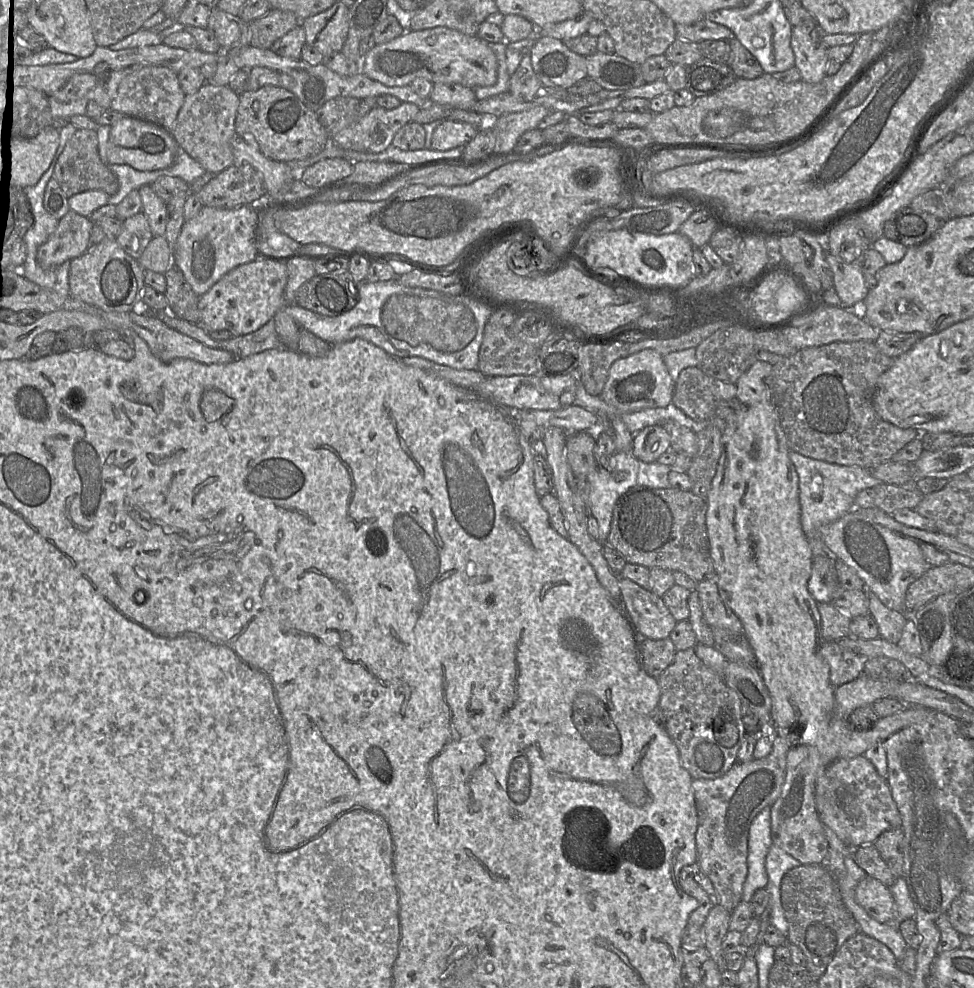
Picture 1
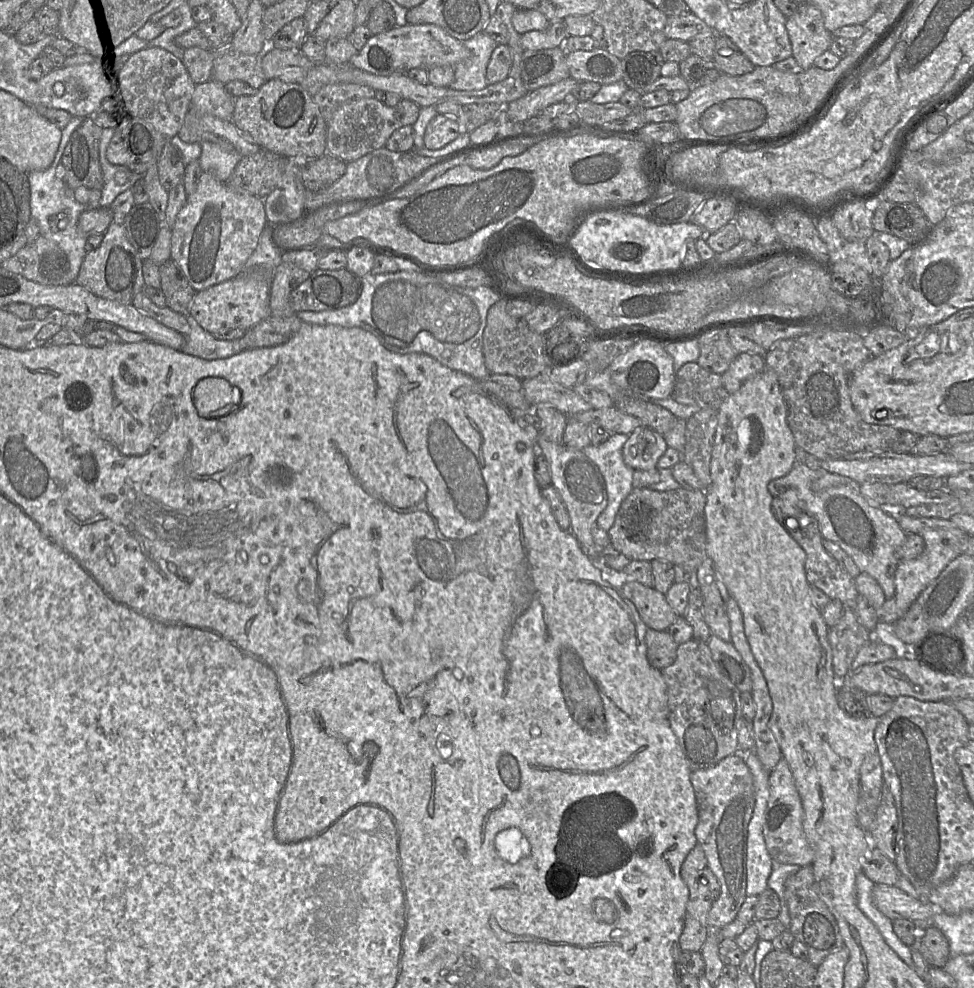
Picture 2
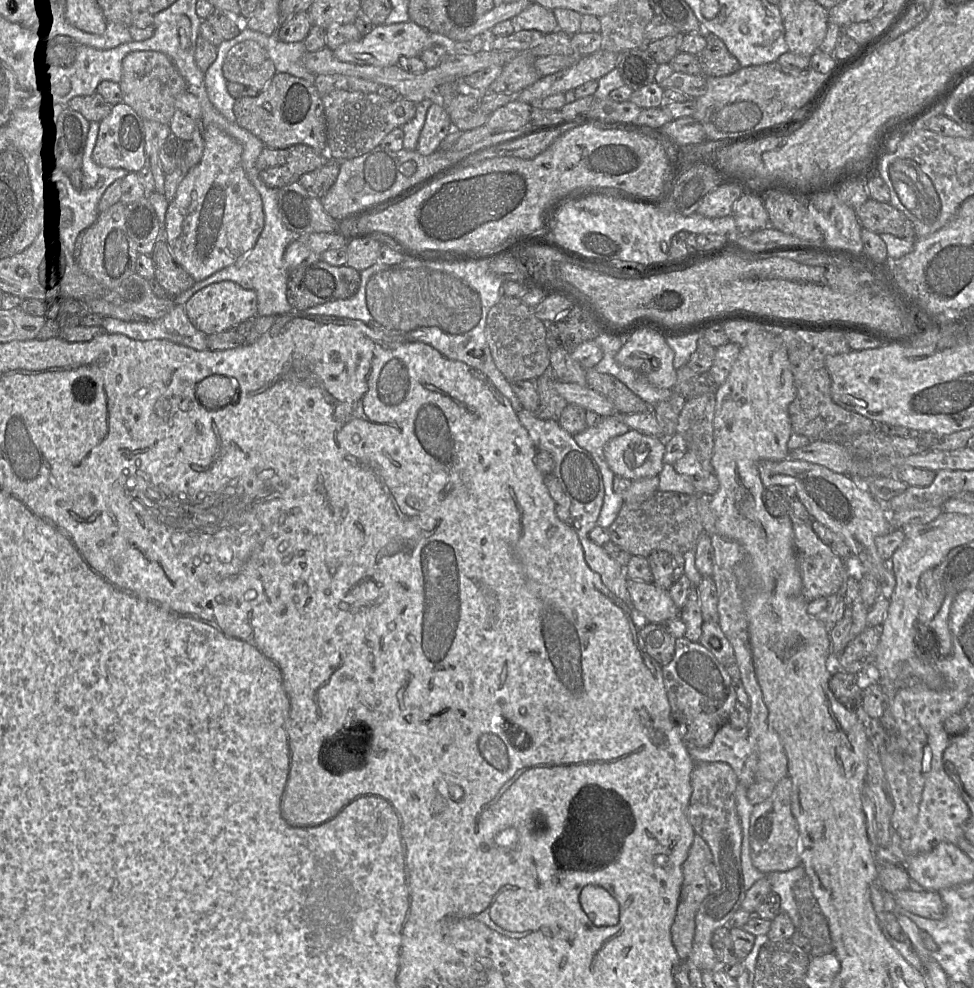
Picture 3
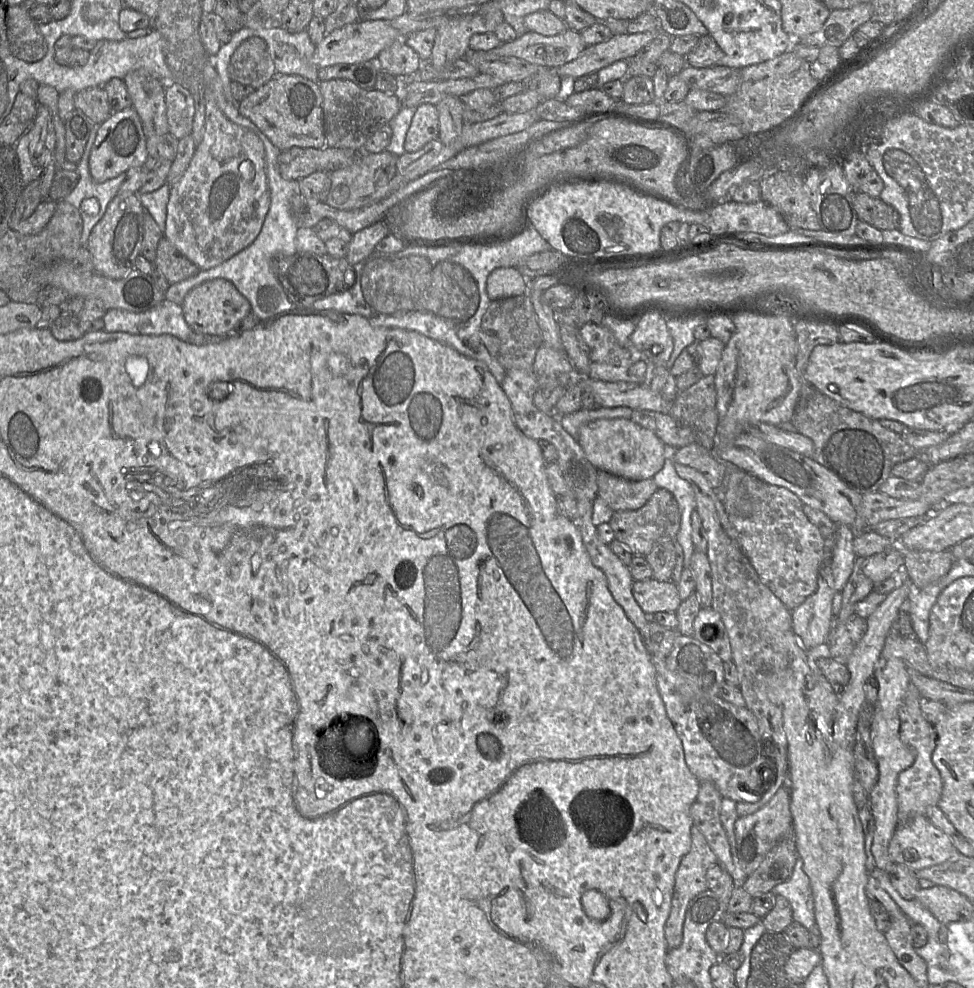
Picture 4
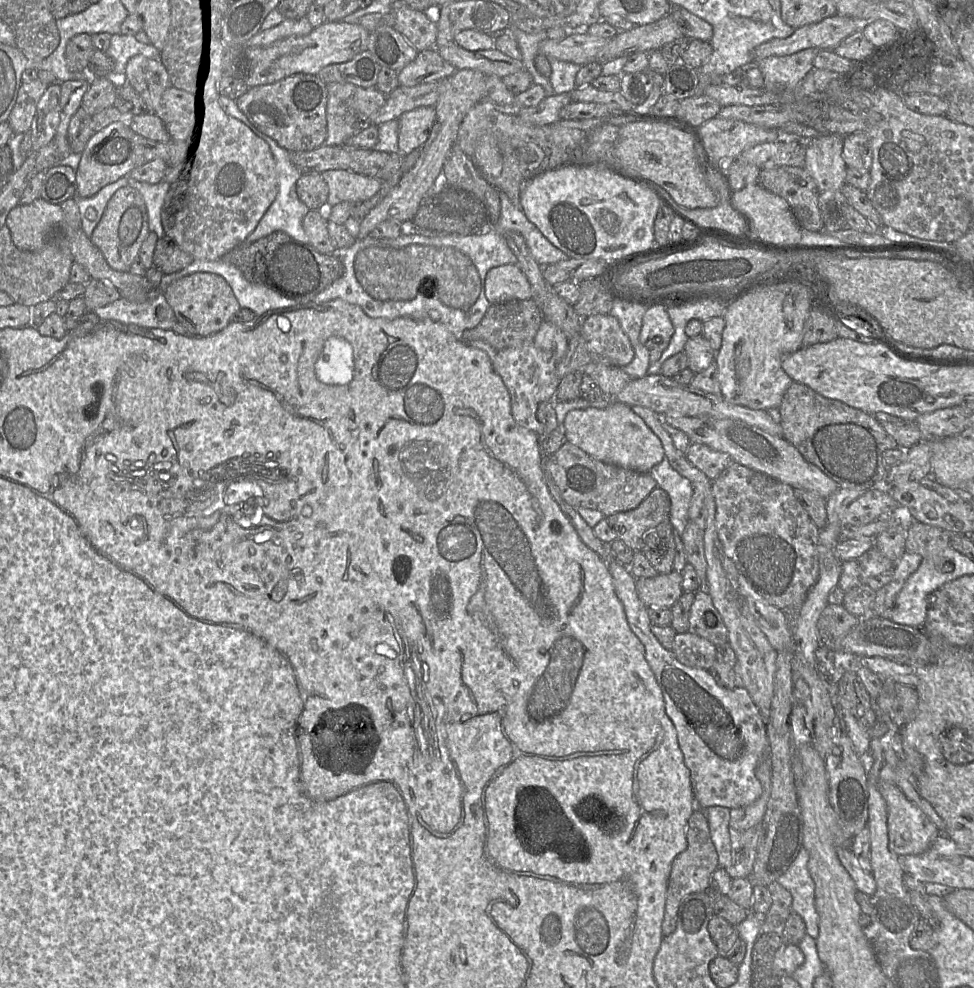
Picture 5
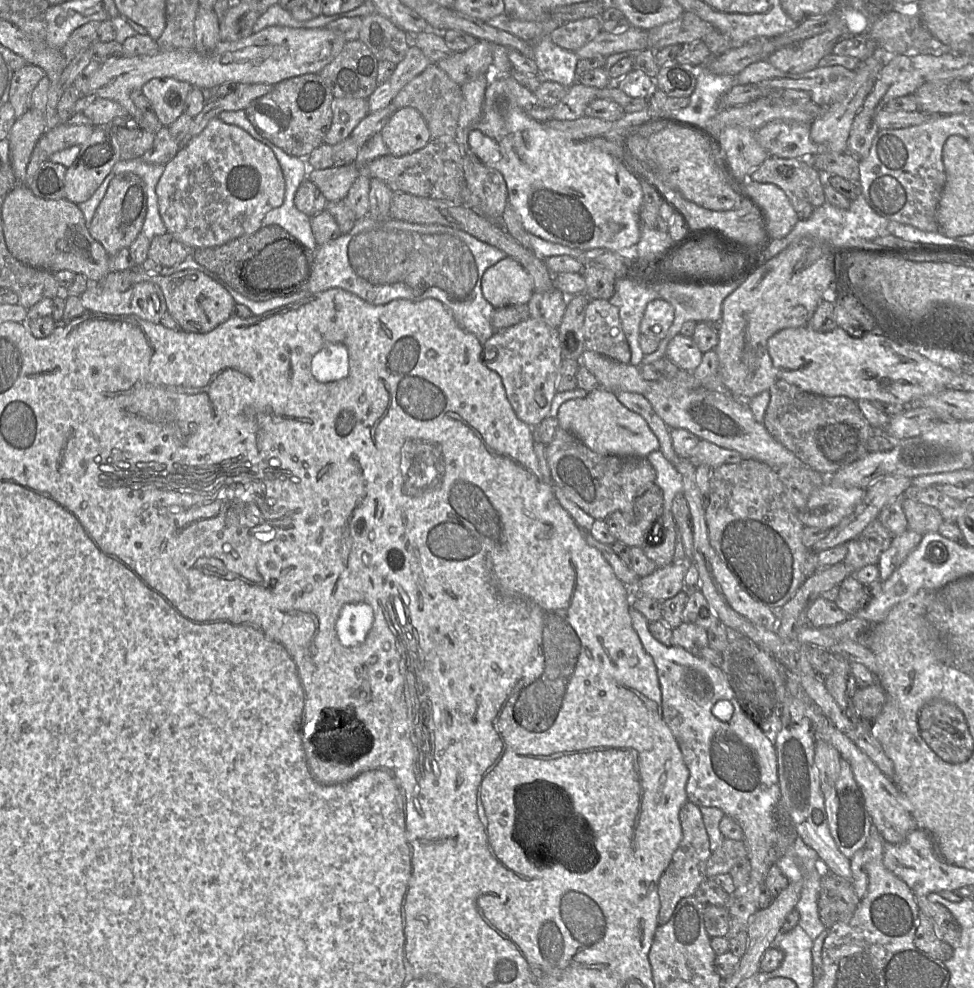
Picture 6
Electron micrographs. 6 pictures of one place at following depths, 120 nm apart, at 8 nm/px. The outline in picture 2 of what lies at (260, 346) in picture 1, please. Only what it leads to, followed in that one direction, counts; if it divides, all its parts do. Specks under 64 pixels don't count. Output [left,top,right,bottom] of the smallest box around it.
[183,317,251,359]

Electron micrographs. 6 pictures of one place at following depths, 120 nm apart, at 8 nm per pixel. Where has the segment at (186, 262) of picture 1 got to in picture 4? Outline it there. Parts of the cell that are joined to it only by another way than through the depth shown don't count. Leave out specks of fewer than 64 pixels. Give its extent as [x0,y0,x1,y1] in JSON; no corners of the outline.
[163,87,270,270]

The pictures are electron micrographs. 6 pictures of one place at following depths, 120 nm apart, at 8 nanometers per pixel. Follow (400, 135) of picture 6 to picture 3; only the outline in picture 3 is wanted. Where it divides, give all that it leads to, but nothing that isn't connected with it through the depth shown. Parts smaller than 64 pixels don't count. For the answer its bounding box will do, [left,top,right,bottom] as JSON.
[415,103,452,156]

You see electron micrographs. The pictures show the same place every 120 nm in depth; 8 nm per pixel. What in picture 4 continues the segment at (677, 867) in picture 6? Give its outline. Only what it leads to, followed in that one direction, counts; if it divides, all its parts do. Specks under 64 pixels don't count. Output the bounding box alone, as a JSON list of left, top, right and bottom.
[664,825,718,949]

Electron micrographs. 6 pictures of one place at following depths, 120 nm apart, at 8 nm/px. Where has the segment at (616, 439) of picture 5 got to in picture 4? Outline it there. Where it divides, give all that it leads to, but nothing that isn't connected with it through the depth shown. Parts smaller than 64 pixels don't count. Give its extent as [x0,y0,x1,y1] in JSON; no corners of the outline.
[577,419,672,481]

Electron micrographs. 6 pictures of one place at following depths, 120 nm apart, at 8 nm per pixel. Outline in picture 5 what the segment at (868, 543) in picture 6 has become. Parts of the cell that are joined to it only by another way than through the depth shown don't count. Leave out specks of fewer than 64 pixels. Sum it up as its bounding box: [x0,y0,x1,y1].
[838,546,893,593]

